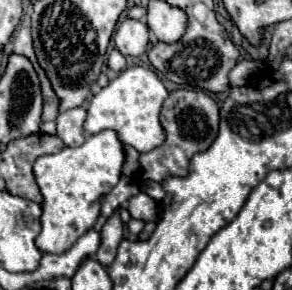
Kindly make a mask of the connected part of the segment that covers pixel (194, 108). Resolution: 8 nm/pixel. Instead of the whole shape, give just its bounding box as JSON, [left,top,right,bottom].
[139,90,219,182]

